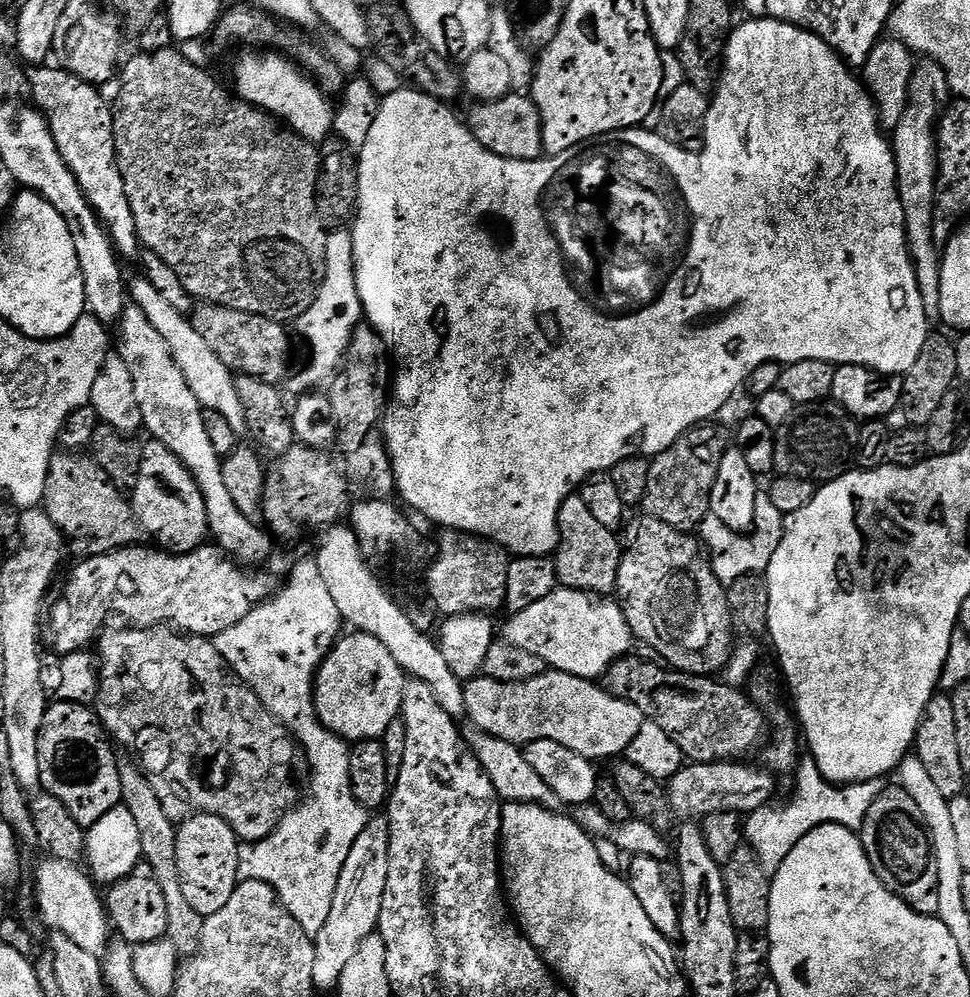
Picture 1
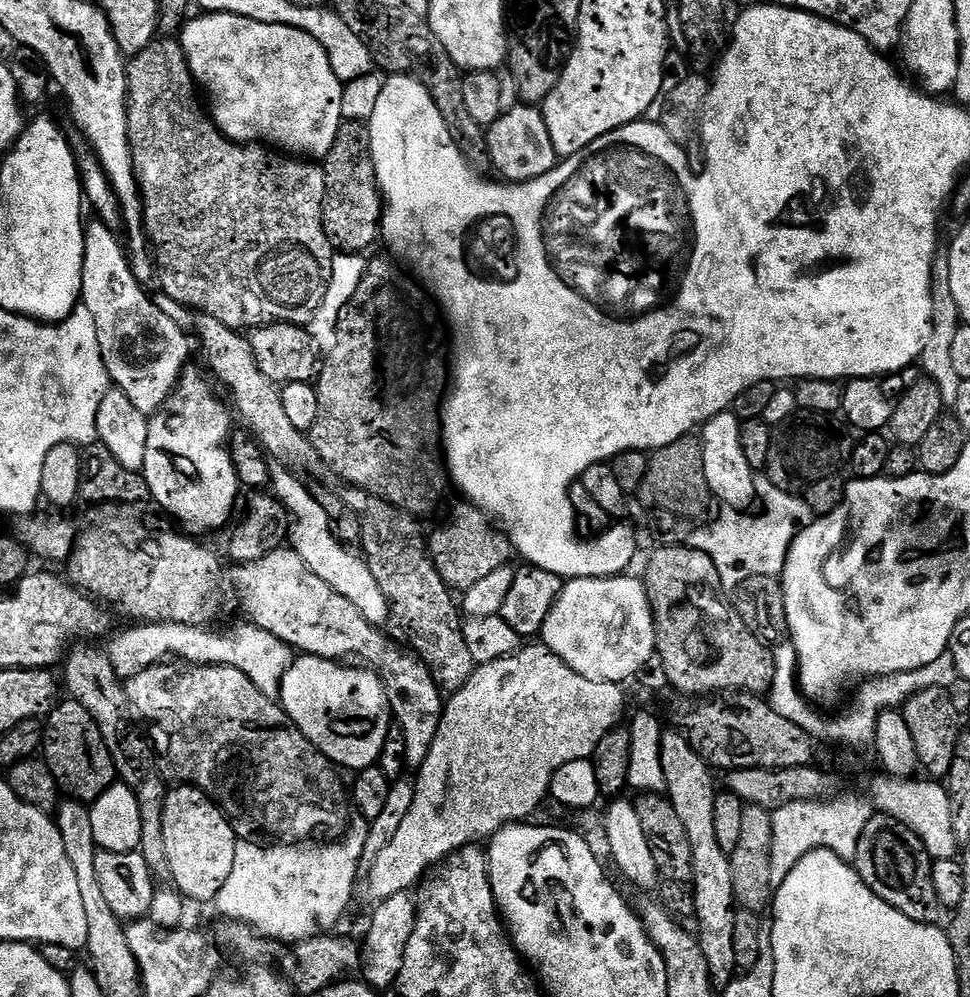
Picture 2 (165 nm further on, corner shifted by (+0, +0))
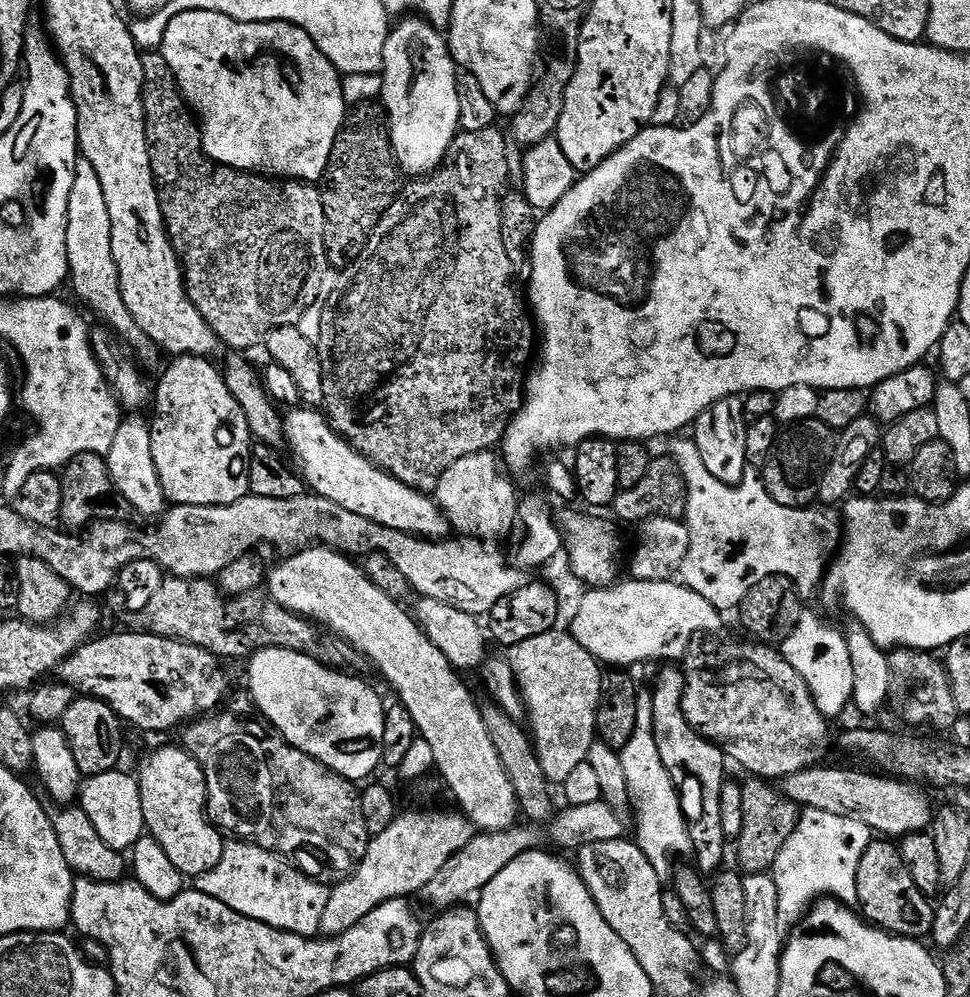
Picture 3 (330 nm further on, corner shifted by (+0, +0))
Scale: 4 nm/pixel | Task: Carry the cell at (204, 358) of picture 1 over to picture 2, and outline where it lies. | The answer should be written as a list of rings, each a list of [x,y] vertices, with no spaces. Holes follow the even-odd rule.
[[[276,466],[270,472],[270,488],[277,501],[288,512],[288,538],[287,543],[330,586],[330,590],[338,590],[342,598],[354,602],[354,607],[362,613],[366,622],[377,626],[387,625],[390,620],[389,602],[386,595],[382,594],[377,579],[370,574],[370,566],[367,565],[365,557],[357,554],[355,556],[351,547],[341,544],[339,538],[333,532],[333,522],[327,516],[322,506],[311,497],[309,485],[299,480],[299,475],[293,474],[287,467]]]

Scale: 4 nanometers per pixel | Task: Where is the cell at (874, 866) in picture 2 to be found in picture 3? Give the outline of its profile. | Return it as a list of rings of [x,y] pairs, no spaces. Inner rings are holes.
[[[884,838],[869,844],[862,854],[862,862],[858,862],[855,903],[860,904],[859,911],[868,923],[883,928],[893,936],[924,938],[934,926],[936,909],[933,901],[924,896],[914,878],[910,878],[908,867],[900,857],[899,847]]]

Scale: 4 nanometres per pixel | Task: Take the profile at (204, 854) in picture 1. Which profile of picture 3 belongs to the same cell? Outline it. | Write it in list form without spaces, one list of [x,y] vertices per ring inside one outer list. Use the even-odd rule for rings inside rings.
[[[183,747],[160,748],[145,758],[138,781],[147,835],[157,840],[185,878],[214,870],[222,862],[226,840],[208,815],[208,787],[203,766]]]

